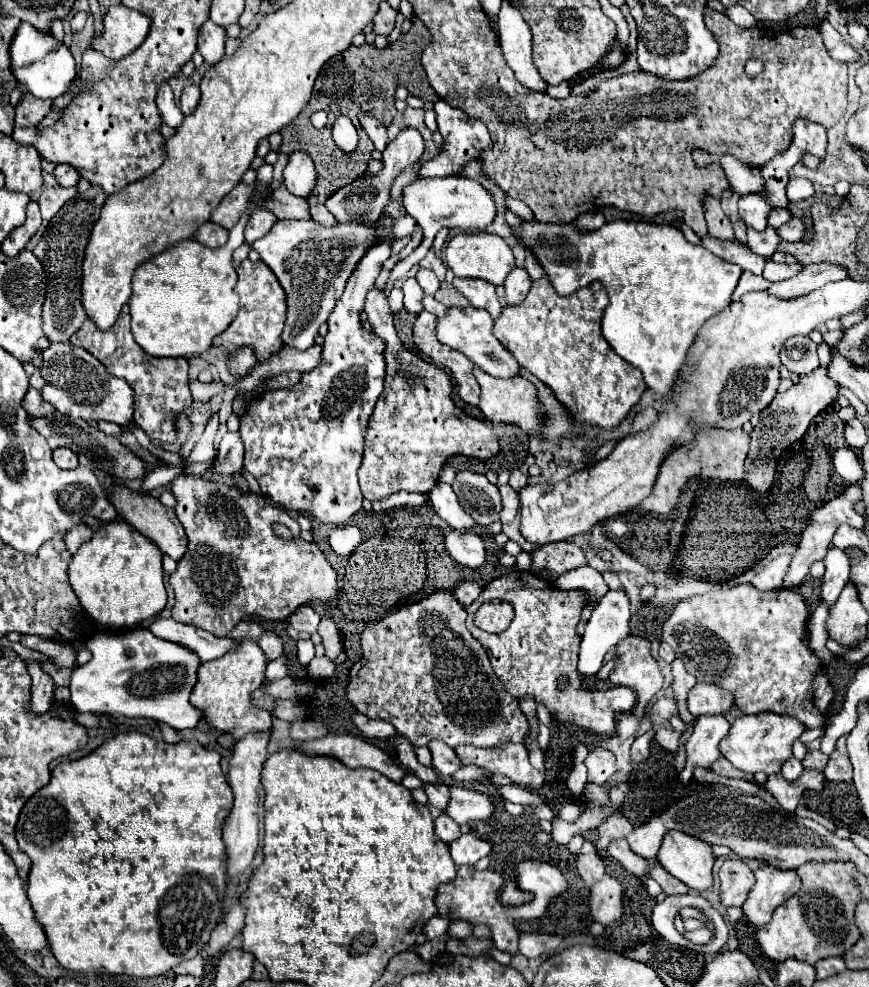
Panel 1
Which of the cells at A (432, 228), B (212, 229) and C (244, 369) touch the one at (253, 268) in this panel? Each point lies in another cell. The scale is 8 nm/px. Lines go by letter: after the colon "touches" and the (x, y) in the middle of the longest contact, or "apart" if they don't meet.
A: apart
B: apart
C: touches (254, 350)

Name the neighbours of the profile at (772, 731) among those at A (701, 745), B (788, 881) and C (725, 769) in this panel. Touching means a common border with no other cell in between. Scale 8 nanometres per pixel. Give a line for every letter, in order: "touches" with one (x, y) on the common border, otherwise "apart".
A: touches (723, 737)
B: apart
C: touches (736, 767)

